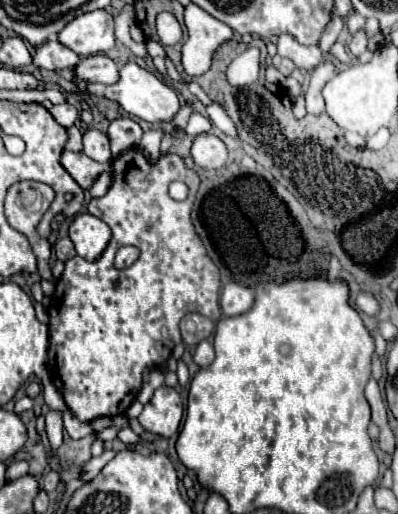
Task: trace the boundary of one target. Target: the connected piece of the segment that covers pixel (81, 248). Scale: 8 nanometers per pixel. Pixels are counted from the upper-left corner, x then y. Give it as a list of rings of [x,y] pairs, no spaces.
[[[81,213],[69,225],[69,237],[83,259],[97,261],[111,239],[111,229],[99,217],[91,213]]]

